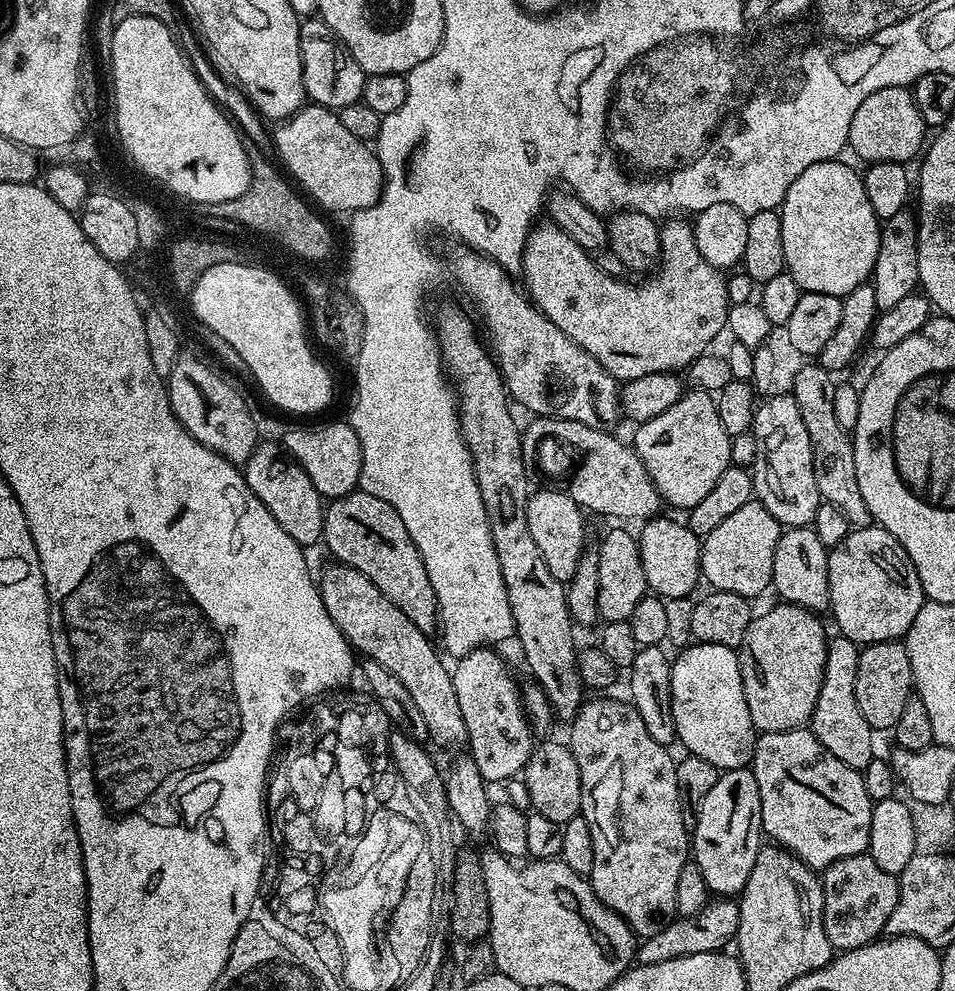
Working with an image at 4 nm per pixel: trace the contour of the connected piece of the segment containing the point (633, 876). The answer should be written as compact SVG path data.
M592 700L581 704L578 714L570 722L572 733L566 737L566 743L572 749L574 758L578 762L578 770L582 774L582 802L580 803L580 815L590 826L590 834L594 837L594 870L590 877L592 889L598 894L598 898L607 908L614 910L630 925L637 937L653 936L658 934L677 915L674 893L678 886L678 874L682 874L685 864L690 860L690 828L684 825L685 805L680 803L678 794L678 778L676 777L677 761L672 760L669 749L663 744L654 742L650 738L646 726L639 716L638 710L631 704L620 700Z

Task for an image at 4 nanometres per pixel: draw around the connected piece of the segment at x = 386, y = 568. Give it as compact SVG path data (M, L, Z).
M359 490L339 496L325 507L322 544L332 551L333 561L366 574L366 578L370 578L380 593L394 602L418 630L429 634L437 631L440 607L434 586L430 586L430 574L426 574L418 546L414 546L410 530L406 530L406 522L402 522L394 506Z

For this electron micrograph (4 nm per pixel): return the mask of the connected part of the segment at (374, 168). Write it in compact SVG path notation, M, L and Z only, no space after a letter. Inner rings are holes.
M309 103L287 120L277 123L275 128L274 148L276 144L279 163L288 167L287 175L317 205L320 203L332 212L351 214L378 203L384 190L380 159L365 141L354 138L354 134L342 126L333 109Z

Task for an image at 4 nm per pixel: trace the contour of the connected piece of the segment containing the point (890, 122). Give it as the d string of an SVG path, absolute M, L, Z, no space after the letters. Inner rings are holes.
M890 86L874 90L862 101L862 106L858 106L854 118L850 118L848 148L858 159L868 164L898 162L907 165L908 160L915 161L921 155L926 144L924 132L926 133L926 125L922 114L918 114L918 106L911 91L908 88Z

